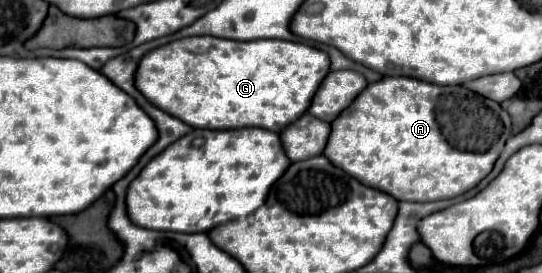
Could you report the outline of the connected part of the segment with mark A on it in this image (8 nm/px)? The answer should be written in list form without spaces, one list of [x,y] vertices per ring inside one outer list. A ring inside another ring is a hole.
[[[381,78],[377,82],[371,82],[355,100],[349,108],[343,110],[343,114],[331,122],[331,134],[327,140],[327,146],[323,150],[323,154],[327,156],[327,160],[331,160],[331,164],[335,164],[337,168],[341,168],[343,172],[347,172],[349,176],[355,176],[361,184],[367,184],[371,188],[377,188],[381,192],[387,192],[389,196],[393,196],[395,200],[415,200],[415,202],[427,202],[427,200],[443,200],[443,198],[455,198],[465,194],[467,190],[475,188],[491,170],[495,160],[501,154],[503,144],[507,142],[507,138],[511,136],[511,120],[509,114],[493,100],[487,100],[483,96],[475,96],[475,92],[467,90],[465,86],[437,86],[437,84],[427,84],[415,78]]]

